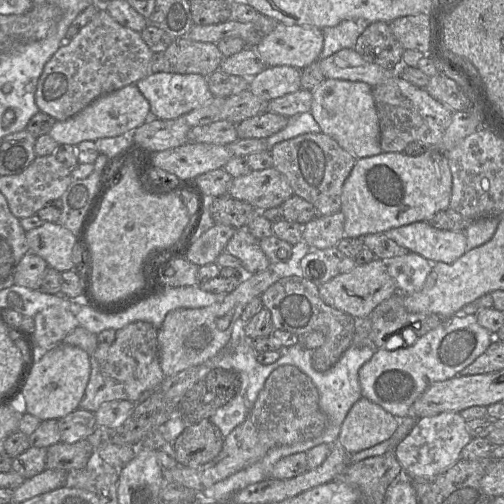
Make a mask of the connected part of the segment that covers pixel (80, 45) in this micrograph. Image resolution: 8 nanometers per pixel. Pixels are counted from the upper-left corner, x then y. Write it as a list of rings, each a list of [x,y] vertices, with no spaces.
[[[101,8],[68,43],[64,43],[45,64],[38,79],[35,100],[41,112],[56,121],[76,115],[95,99],[148,76],[153,52],[141,33],[126,28]]]

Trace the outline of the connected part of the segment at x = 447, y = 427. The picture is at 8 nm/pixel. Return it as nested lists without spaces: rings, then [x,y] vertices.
[[[443,412],[420,418],[411,432],[395,446],[394,454],[402,468],[402,475],[418,485],[428,485],[460,460],[462,449],[471,439],[466,421],[458,413]]]

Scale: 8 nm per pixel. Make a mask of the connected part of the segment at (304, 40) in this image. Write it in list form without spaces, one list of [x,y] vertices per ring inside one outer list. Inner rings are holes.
[[[279,22],[255,49],[268,67],[288,65],[303,69],[319,59],[323,43],[320,28]]]

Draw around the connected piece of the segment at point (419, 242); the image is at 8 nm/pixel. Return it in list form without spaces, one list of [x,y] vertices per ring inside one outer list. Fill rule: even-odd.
[[[426,221],[393,228],[384,235],[431,263],[452,263],[466,252],[464,232],[436,229]]]

